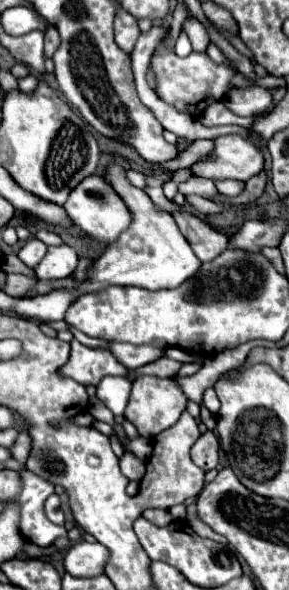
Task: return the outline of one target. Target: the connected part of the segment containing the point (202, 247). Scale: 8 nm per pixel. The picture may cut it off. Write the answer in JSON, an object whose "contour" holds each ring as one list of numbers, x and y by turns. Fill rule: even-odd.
{"contour":[[178,211,174,213,174,219,200,261,210,261,228,247,228,237,202,223,198,217,186,211]]}

